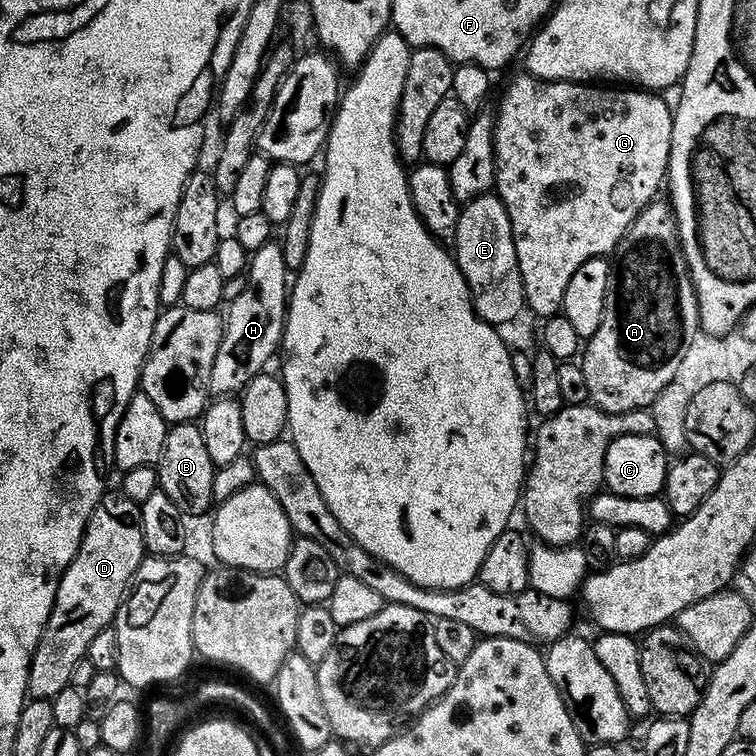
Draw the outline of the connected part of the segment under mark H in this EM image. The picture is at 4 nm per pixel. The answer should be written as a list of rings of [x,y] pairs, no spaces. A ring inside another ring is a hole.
[[[269,242],[262,246],[262,250],[251,253],[246,275],[248,281],[245,289],[238,298],[227,305],[226,315],[223,317],[224,337],[218,346],[218,354],[214,354],[214,366],[210,366],[210,382],[208,383],[209,393],[216,398],[228,398],[233,394],[244,391],[244,387],[250,382],[250,378],[257,376],[259,372],[265,371],[269,367],[268,359],[272,355],[277,355],[284,338],[284,314],[288,306],[288,293],[290,291],[289,277],[284,274],[289,271],[286,262],[283,261],[283,250],[276,242]]]

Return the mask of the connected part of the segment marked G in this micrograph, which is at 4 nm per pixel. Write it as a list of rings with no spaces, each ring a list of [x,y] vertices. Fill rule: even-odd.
[[[521,74],[516,76],[504,88],[500,96],[500,105],[494,108],[494,150],[496,151],[496,187],[495,195],[506,206],[506,214],[510,218],[514,250],[518,258],[518,270],[522,274],[524,287],[524,303],[527,311],[539,318],[555,316],[561,311],[566,294],[566,286],[570,286],[570,278],[574,278],[574,270],[582,266],[582,262],[607,257],[615,253],[616,245],[626,234],[626,230],[636,221],[636,216],[652,200],[657,199],[659,190],[668,175],[668,159],[670,158],[670,142],[672,141],[673,109],[666,106],[663,95],[652,90],[641,90],[636,86],[601,86],[596,82],[577,82],[575,80],[539,80],[536,76]]]

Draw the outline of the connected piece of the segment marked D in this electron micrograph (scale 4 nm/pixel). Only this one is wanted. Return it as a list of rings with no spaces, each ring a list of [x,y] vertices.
[[[105,491],[86,522],[80,545],[70,562],[70,566],[66,566],[66,570],[58,582],[58,590],[54,598],[54,606],[50,610],[50,618],[42,630],[40,641],[32,655],[28,671],[28,696],[31,699],[51,700],[58,694],[58,690],[71,685],[74,666],[78,666],[78,662],[87,657],[90,641],[103,628],[109,627],[115,621],[116,612],[126,599],[132,577],[135,576],[138,566],[145,558],[144,535],[140,525],[140,505],[135,504],[130,498],[126,498],[126,494],[122,491]]]

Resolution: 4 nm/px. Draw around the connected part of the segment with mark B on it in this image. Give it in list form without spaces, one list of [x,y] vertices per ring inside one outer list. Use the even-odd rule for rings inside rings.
[[[185,422],[169,427],[158,465],[158,488],[167,494],[170,502],[174,502],[174,506],[178,506],[185,517],[200,516],[208,507],[213,507],[212,491],[216,469],[216,464],[210,462],[206,442],[202,442],[199,423]]]

